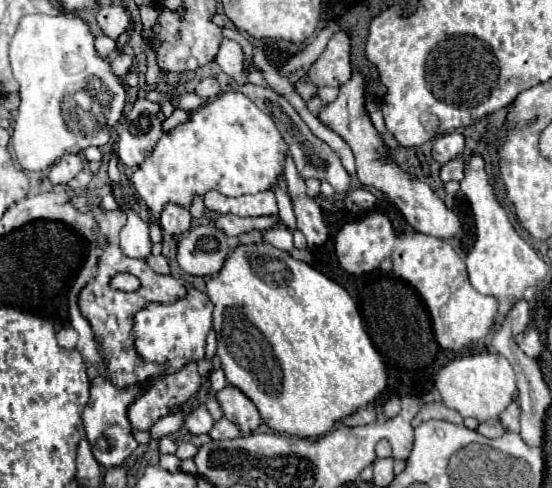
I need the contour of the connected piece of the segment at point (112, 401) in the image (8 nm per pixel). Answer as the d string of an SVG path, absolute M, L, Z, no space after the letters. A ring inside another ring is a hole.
M101 376L91 380L91 388L89 388L91 396L89 396L89 404L83 410L83 424L87 430L87 442L91 446L91 452L103 468L121 466L137 450L139 444L133 438L133 430L127 418L127 408L131 402L135 402L135 398L139 398L139 394L143 394L143 390L145 388L139 384L117 388L111 380Z

